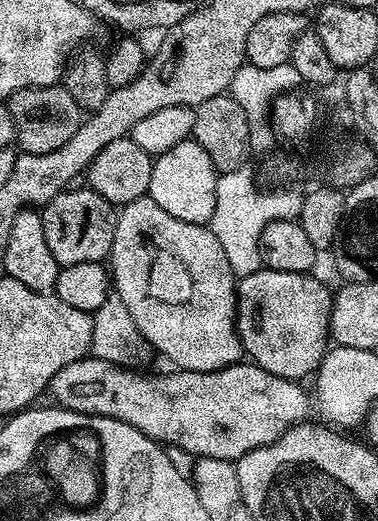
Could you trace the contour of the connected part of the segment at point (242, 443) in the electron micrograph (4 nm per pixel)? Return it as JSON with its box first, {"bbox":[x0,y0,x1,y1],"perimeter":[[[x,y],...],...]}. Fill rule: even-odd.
{"bbox":[47,360,313,462],"perimeter":[[[76,360],[55,374],[47,392],[53,395],[54,405],[79,414],[127,422],[152,440],[166,445],[178,444],[183,451],[190,452],[190,457],[206,456],[234,462],[251,450],[275,442],[293,425],[306,423],[310,419],[309,411],[313,408],[308,394],[301,389],[298,381],[279,378],[252,362],[240,362],[207,373],[173,370],[170,376],[140,376],[133,370],[132,367],[113,364],[109,360]]]}

